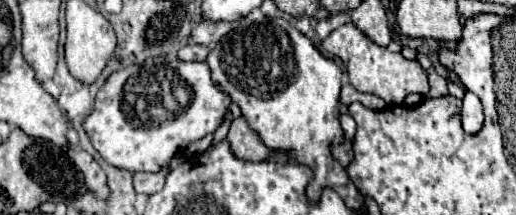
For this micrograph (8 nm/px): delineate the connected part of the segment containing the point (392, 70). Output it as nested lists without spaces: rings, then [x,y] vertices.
[[[343,24],[335,28],[323,42],[323,50],[327,50],[333,56],[339,56],[345,60],[345,70],[349,74],[349,82],[353,84],[355,90],[359,92],[369,92],[379,98],[383,98],[389,106],[403,104],[405,96],[411,92],[427,94],[429,92],[429,82],[425,70],[419,66],[417,60],[407,60],[401,54],[395,54],[387,48],[381,48],[373,44],[355,24]]]

